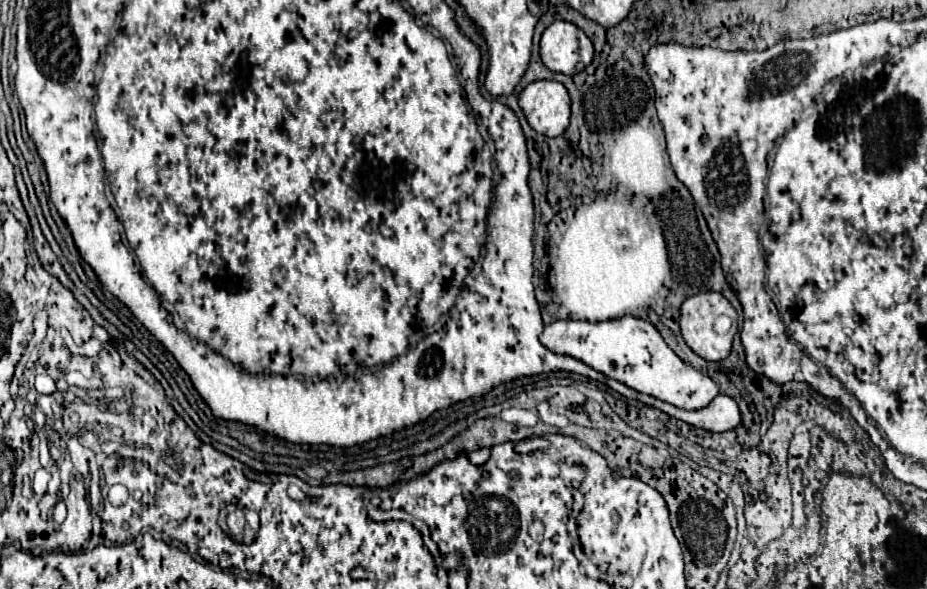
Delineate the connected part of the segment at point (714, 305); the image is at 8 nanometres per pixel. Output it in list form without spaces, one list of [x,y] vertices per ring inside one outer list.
[[[709,290],[709,292],[693,294],[683,300],[679,326],[681,326],[683,340],[697,356],[717,362],[717,360],[727,358],[731,352],[731,342],[737,332],[737,314],[731,302],[723,294]]]

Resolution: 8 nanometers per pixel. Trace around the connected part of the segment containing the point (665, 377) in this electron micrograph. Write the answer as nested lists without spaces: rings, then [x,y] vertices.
[[[631,314],[605,320],[605,322],[587,322],[587,320],[555,320],[545,326],[541,334],[541,344],[555,354],[573,356],[597,372],[623,382],[625,386],[655,396],[663,402],[685,410],[697,410],[707,406],[717,394],[717,384],[697,372],[693,366],[685,364],[661,338],[657,328],[641,318]]]

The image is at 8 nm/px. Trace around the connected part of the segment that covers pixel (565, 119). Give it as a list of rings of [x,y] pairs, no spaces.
[[[535,80],[519,94],[529,126],[543,136],[559,136],[569,126],[569,94],[557,80]]]

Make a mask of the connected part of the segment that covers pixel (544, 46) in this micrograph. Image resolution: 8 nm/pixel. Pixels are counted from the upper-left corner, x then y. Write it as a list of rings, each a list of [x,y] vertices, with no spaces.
[[[557,20],[541,36],[541,60],[549,70],[573,76],[593,62],[593,44],[575,24]]]

